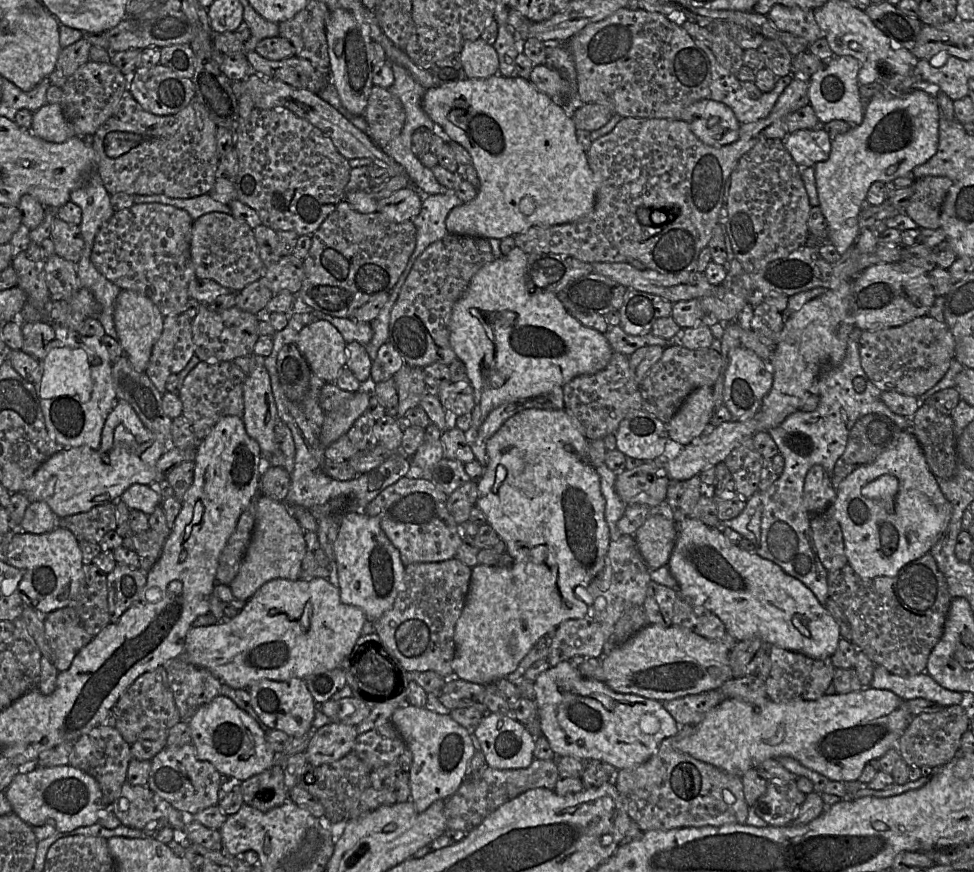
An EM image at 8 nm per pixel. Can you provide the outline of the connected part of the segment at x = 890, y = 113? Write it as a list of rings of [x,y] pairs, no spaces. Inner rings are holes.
[[[917,88],[894,98],[874,97],[863,122],[831,142],[830,157],[814,168],[816,192],[827,222],[827,242],[844,254],[860,234],[859,214],[875,181],[893,182],[927,162],[938,150],[940,107],[933,93]]]

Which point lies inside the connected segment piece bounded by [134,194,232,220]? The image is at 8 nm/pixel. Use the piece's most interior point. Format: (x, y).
(196, 207)

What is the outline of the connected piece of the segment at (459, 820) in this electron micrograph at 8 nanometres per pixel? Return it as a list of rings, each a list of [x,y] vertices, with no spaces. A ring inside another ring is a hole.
[[[532,761],[529,767],[523,769],[501,770],[485,766],[476,772],[469,772],[457,791],[445,800],[444,818],[447,829],[458,829],[465,833],[478,826],[488,815],[499,806],[531,789],[555,789],[560,775],[556,761]]]

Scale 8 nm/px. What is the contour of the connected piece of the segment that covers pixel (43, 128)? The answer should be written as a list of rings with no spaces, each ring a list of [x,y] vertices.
[[[46,103],[33,112],[31,132],[48,142],[62,143],[77,136],[66,120],[60,103]]]

